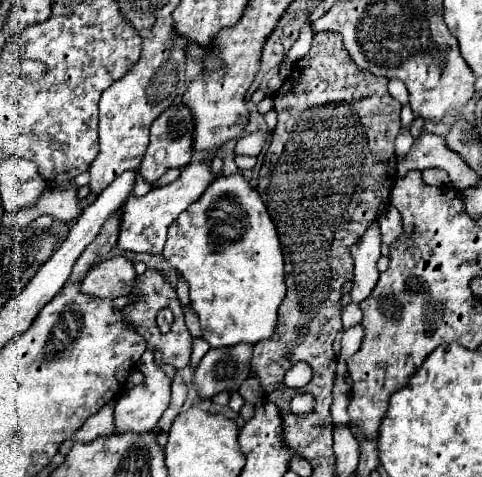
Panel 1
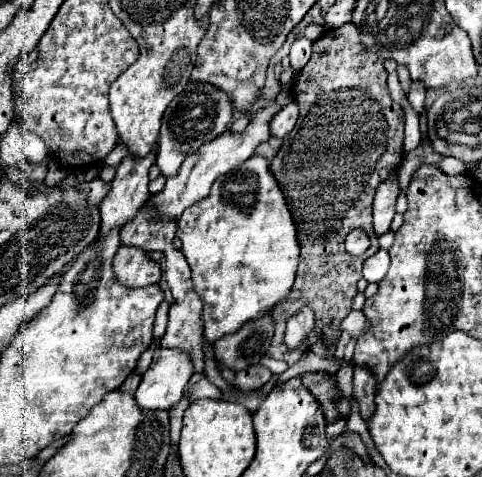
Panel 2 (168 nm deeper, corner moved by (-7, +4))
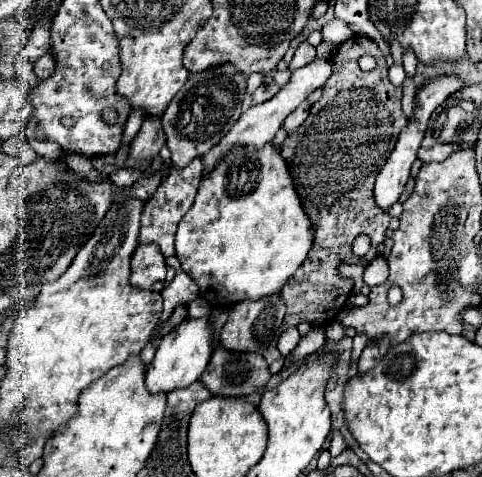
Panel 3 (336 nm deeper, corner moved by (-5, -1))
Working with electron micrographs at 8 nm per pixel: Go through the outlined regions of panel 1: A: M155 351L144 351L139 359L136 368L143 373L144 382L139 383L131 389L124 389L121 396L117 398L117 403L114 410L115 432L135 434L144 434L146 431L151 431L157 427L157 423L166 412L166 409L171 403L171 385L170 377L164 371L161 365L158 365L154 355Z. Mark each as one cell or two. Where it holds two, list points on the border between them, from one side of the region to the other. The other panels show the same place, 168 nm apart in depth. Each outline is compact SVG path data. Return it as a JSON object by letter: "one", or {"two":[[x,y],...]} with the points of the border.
{"A":"one"}

